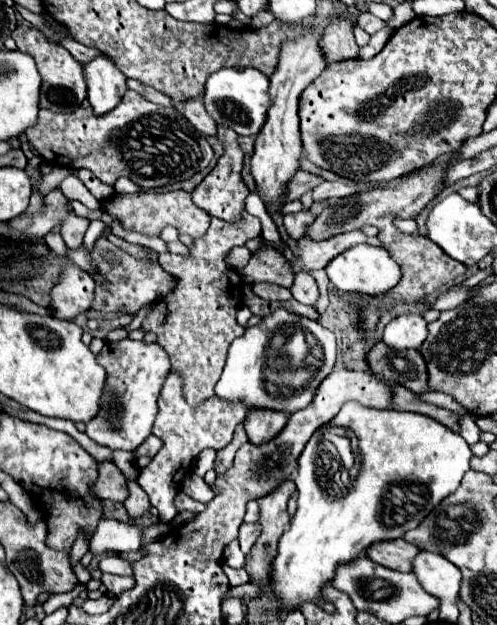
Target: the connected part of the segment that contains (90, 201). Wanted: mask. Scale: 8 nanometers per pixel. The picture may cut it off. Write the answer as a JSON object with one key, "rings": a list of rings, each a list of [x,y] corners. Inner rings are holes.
{"rings":[[[75,175],[65,177],[63,183],[59,185],[59,189],[65,193],[67,199],[77,199],[77,201],[81,201],[87,209],[91,209],[91,211],[97,211],[97,209],[99,209],[99,201],[87,191],[87,187],[85,187]]]}

